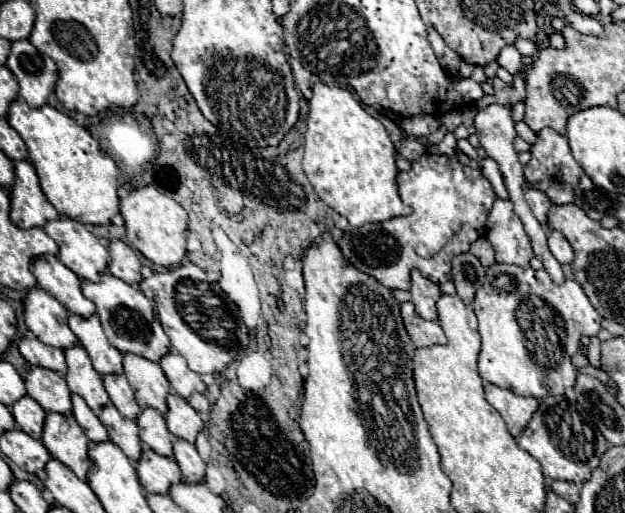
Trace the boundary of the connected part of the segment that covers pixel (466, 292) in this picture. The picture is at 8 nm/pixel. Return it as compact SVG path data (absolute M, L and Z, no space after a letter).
M471 252L453 258L453 284L457 288L459 298L467 306L473 302L473 296L483 286L483 282L485 282L485 268Z

